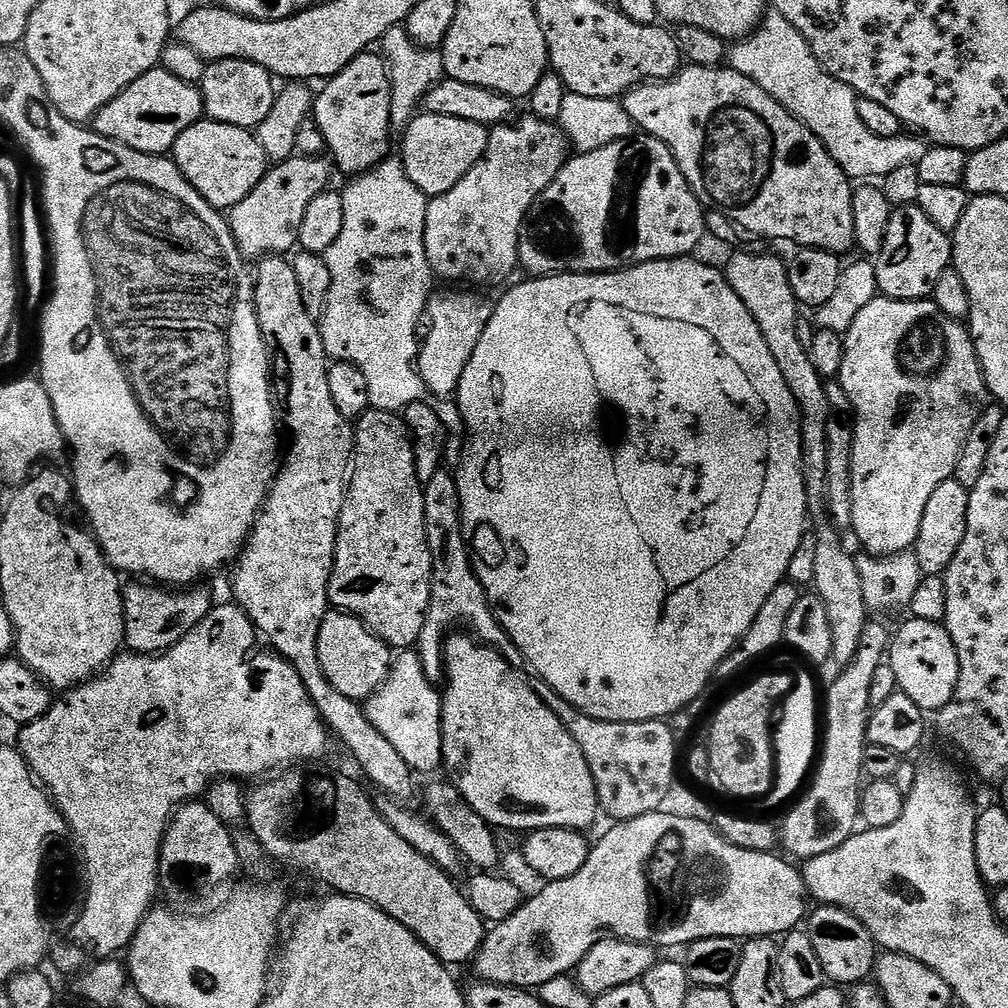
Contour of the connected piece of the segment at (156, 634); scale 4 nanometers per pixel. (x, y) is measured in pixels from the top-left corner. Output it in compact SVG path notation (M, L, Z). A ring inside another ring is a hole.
M136 582L133 588L125 587L124 593L124 644L133 653L150 656L167 652L202 618L206 618L214 607L212 596L201 586L191 590L169 590L164 586L149 586L144 582Z

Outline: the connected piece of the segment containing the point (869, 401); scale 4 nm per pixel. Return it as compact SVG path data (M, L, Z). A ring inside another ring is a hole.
M877 295L865 309L862 309L848 332L843 333L844 357L838 375L838 383L844 387L844 396L852 403L851 415L854 417L852 430L852 527L851 535L856 535L863 551L870 556L897 556L899 552L907 552L915 545L918 530L922 526L922 514L926 510L926 502L930 502L930 494L942 486L942 482L953 479L955 463L958 462L959 451L966 442L980 413L989 399L988 387L984 385L984 375L978 362L978 354L974 350L972 334L963 323L945 319L942 310L931 298L926 300L891 300L889 296Z

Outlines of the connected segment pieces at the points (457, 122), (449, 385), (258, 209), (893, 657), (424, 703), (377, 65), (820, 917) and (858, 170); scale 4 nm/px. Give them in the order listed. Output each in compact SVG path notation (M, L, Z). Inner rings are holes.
M416 114L407 121L404 132L404 169L425 196L446 194L484 156L488 145L489 129L478 122L466 122L466 118L442 118L442 114Z
M470 290L452 291L456 292L435 291L428 300L426 320L427 323L430 322L430 330L425 340L423 337L417 353L417 371L425 389L431 395L440 396L436 398L442 400L455 395L457 386L463 380L465 366L489 324L494 307L481 293Z
M294 154L288 160L273 163L258 186L254 186L254 190L250 190L250 194L246 194L246 198L242 198L242 202L238 202L238 206L227 213L228 226L241 256L263 258L273 254L288 254L297 247L306 206L310 206L312 199L329 187L329 161L325 160L320 156Z
M905 620L900 629L895 629L886 660L894 670L897 689L912 699L925 714L935 714L948 705L950 698L954 698L960 669L958 650L943 623Z
M404 650L395 657L392 670L388 674L387 682L363 705L368 715L368 721L402 754L402 759L412 767L413 773L432 772L444 762L442 750L442 726L440 725L440 705L442 696L435 692L433 683L429 681L419 656L415 651Z
M369 50L362 53L350 66L346 66L338 75L331 77L323 85L324 89L314 96L314 119L320 127L324 139L325 149L330 153L331 159L345 172L345 177L355 178L361 172L369 172L381 160L389 155L388 131L394 127L392 118L392 83L388 77L388 66L384 63L383 55Z
M832 904L816 906L806 916L806 931L814 946L814 954L818 954L818 962L822 966L825 977L836 986L855 986L867 981L873 975L878 955L876 940L866 930L866 926L854 914Z
M775 10L769 11L749 36L745 36L743 40L735 41L727 49L726 64L738 74L742 74L753 80L758 86L762 86L762 90L766 90L766 94L770 94L770 98L777 100L786 111L798 117L819 138L824 149L830 154L830 158L834 158L834 162L838 162L841 170L853 181L868 182L871 181L868 180L871 176L883 178L894 174L894 170L898 170L902 166L910 166L911 164L919 166L922 158L926 158L929 145L915 135L912 137L901 134L896 137L882 138L872 134L858 116L856 91L850 86L846 86L846 82L831 76L812 53L808 39L785 16L781 16Z

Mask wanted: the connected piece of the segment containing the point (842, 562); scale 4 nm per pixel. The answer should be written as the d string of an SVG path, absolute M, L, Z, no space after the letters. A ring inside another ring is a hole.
M832 526L815 529L816 549L814 550L814 585L815 595L820 597L824 605L824 613L830 622L832 635L832 656L847 662L854 658L858 642L862 640L862 630L870 622L870 613L862 598L862 578L858 574L858 566L854 556L844 549L837 529Z

